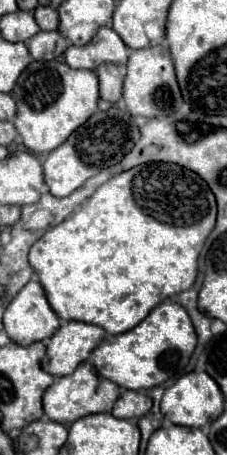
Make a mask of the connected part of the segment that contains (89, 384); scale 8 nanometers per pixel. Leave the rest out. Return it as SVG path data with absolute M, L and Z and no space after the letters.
M84 361L72 375L56 377L54 383L44 393L44 413L62 425L72 425L76 419L90 415L90 413L110 413L114 401L120 395L120 387L104 377L100 377L92 363Z

